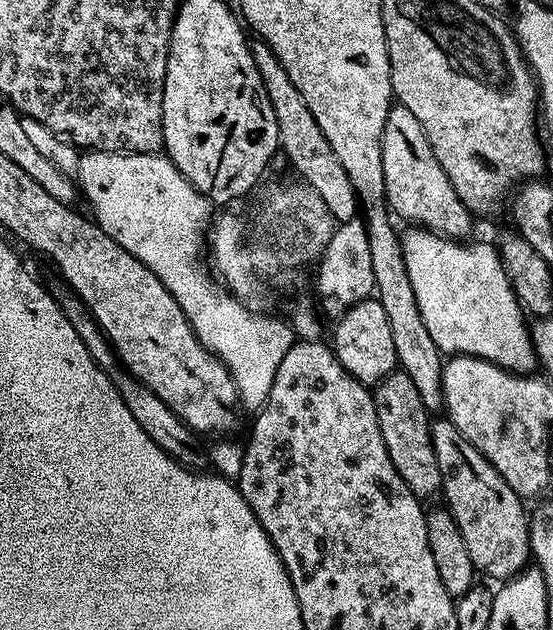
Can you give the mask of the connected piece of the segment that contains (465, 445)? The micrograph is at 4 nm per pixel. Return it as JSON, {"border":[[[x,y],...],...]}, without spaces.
{"border":[[[447,417],[435,418],[431,427],[431,443],[434,445],[435,457],[438,458],[438,467],[441,478],[441,492],[443,498],[446,497],[447,510],[452,514],[455,523],[457,523],[460,533],[466,543],[470,559],[475,570],[492,578],[507,581],[515,578],[521,571],[527,568],[528,559],[531,558],[531,524],[525,502],[520,495],[514,493],[514,489],[506,484],[493,465],[482,457],[474,445],[470,445],[457,428],[453,425],[451,419]]]}

